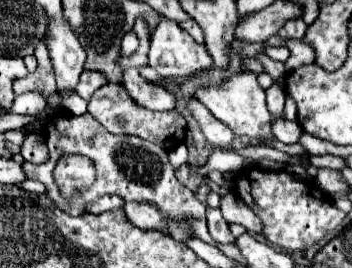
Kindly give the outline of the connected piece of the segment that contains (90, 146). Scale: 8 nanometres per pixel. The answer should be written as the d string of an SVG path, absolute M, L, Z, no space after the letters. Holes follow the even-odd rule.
M58 112L58 114L50 116L50 122L46 124L46 142L48 142L48 148L50 148L50 158L44 164L24 162L22 168L24 168L28 178L34 178L34 180L38 180L46 186L48 198L54 200L60 210L66 210L70 216L82 216L84 210L86 210L86 204L98 200L104 194L118 194L126 202L146 200L146 202L154 202L162 210L162 214L166 214L174 220L188 220L194 226L194 236L196 238L216 246L216 242L210 238L208 228L206 228L206 216L204 216L206 206L198 202L198 198L194 196L192 190L188 190L186 186L182 186L178 182L176 172L174 172L174 168L168 160L168 152L164 148L160 148L160 146L156 146L148 140L142 140L140 136L112 134L90 112L86 112L82 116L74 116L74 114L68 114L68 112ZM62 154L88 156L90 160L94 160L96 170L100 174L98 180L94 182L94 186L90 190L86 190L86 194L82 194L82 206L68 204L58 194L58 188L54 186L52 170L54 170L54 166L56 166L56 162Z

